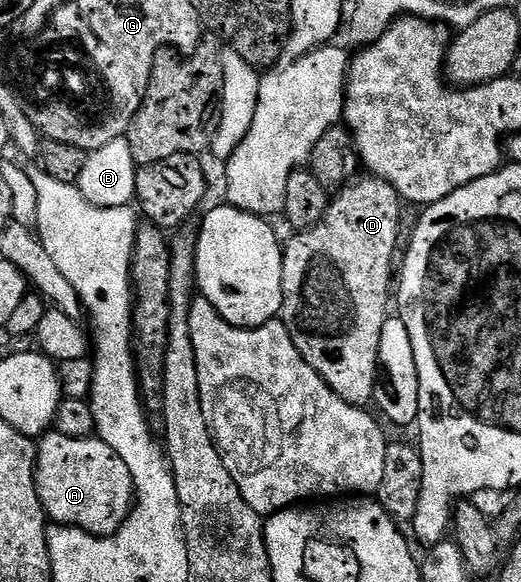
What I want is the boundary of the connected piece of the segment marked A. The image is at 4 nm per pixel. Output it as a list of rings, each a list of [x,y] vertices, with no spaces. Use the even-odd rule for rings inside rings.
[[[47,432],[37,447],[34,479],[40,504],[51,523],[75,526],[97,538],[107,538],[126,523],[136,501],[132,472],[128,472],[128,464],[120,460],[120,456],[116,456],[101,438],[73,438]]]

